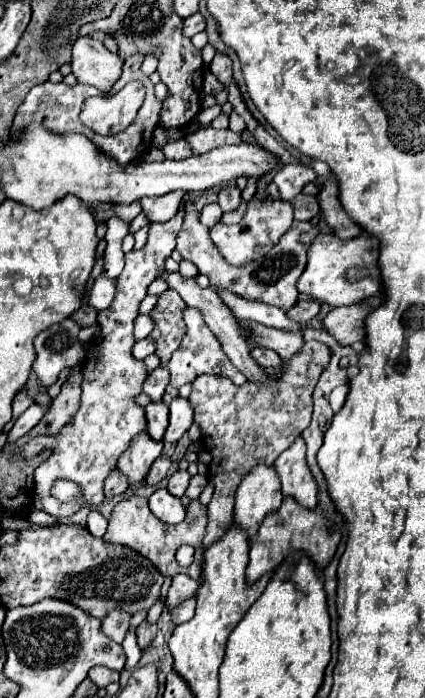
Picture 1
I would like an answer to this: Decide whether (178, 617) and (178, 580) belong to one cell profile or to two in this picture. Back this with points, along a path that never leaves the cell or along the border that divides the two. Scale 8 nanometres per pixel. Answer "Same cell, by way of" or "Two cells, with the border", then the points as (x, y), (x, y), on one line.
Two cells, with the border (171, 610), (195, 594)

